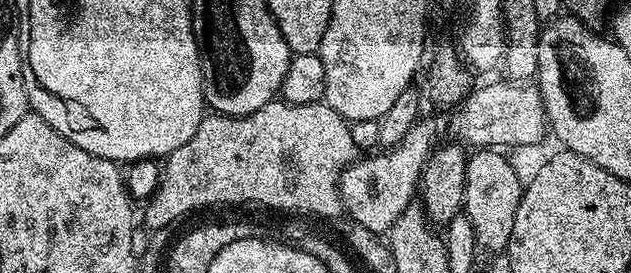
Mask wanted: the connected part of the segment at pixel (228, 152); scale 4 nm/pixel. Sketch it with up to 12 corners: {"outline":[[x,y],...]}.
{"outline":[[323,101],[211,111],[141,221],[206,205],[338,218],[360,153]]}

